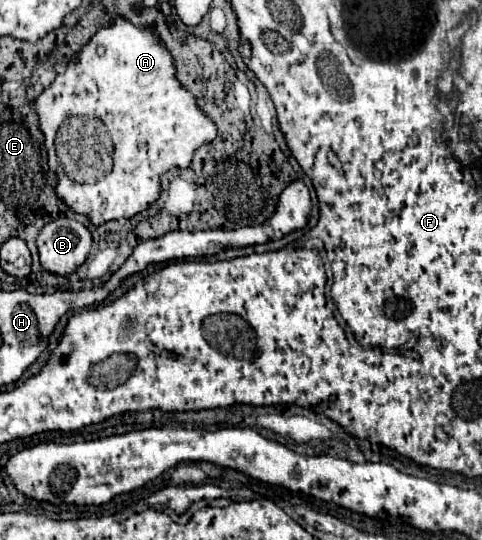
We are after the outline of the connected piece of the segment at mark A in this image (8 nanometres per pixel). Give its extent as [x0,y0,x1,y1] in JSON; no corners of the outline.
[36,17,218,225]

